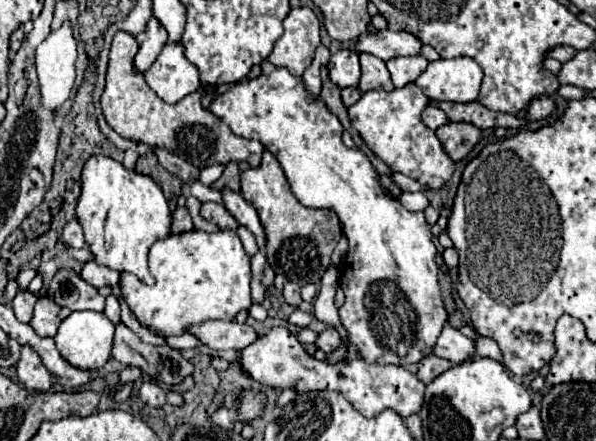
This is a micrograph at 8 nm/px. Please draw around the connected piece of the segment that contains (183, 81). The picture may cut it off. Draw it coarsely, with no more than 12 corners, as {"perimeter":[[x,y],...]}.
{"perimeter":[[167,43],[145,73],[169,105],[201,87],[179,43]]}

